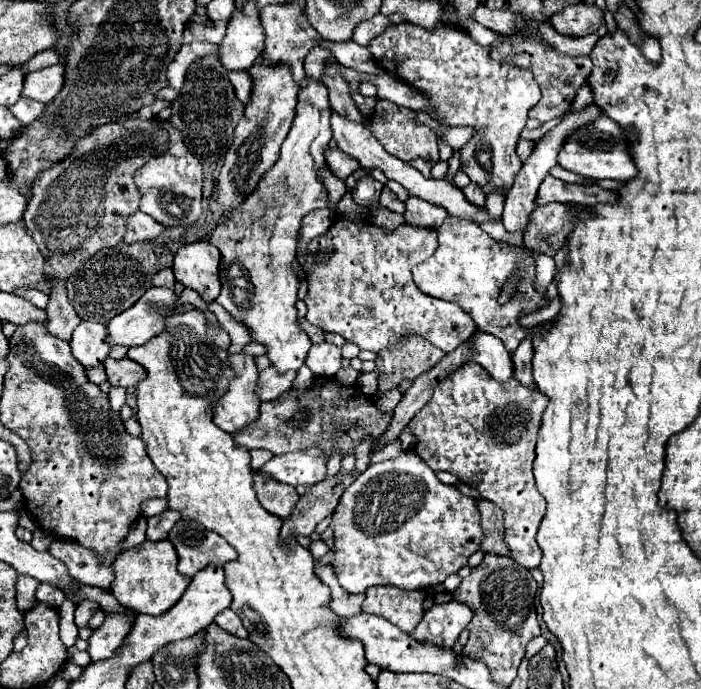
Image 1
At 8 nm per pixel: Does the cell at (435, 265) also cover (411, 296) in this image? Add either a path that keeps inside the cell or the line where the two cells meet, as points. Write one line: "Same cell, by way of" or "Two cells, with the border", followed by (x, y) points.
Two cells, with the border (437, 230), (438, 249), (428, 260), (413, 267), (413, 281), (424, 294), (432, 298), (439, 298), (440, 300), (457, 304), (467, 314)

